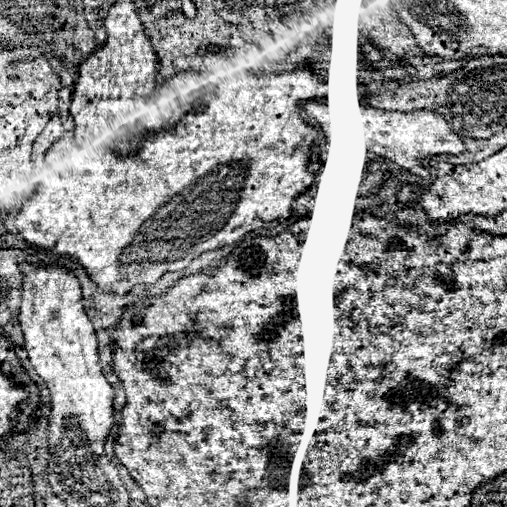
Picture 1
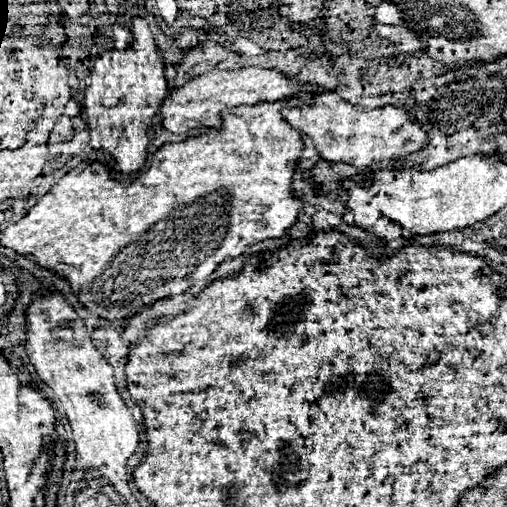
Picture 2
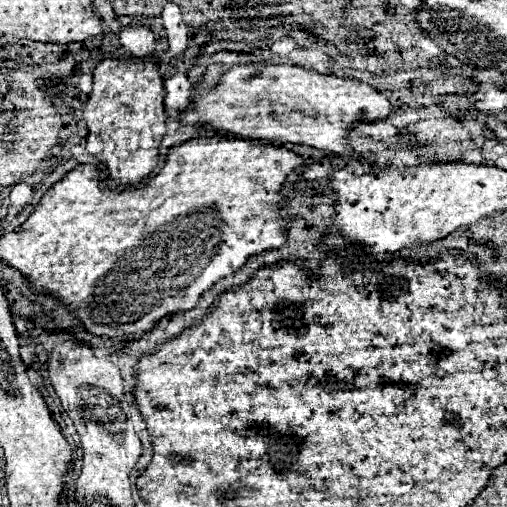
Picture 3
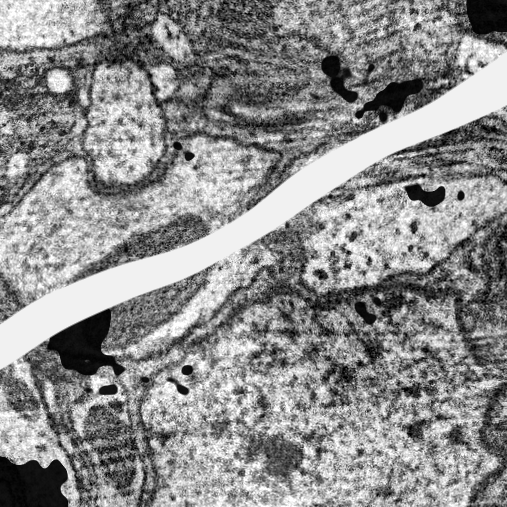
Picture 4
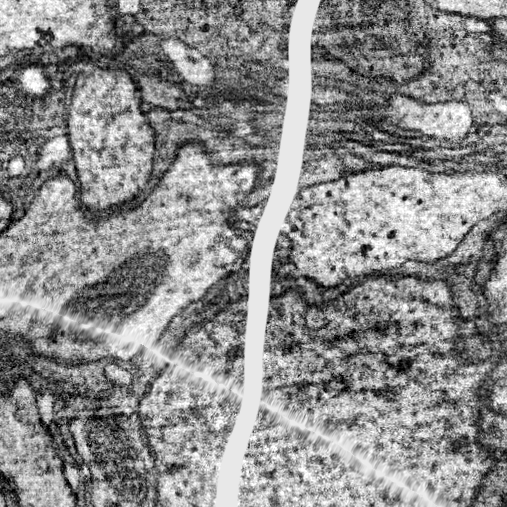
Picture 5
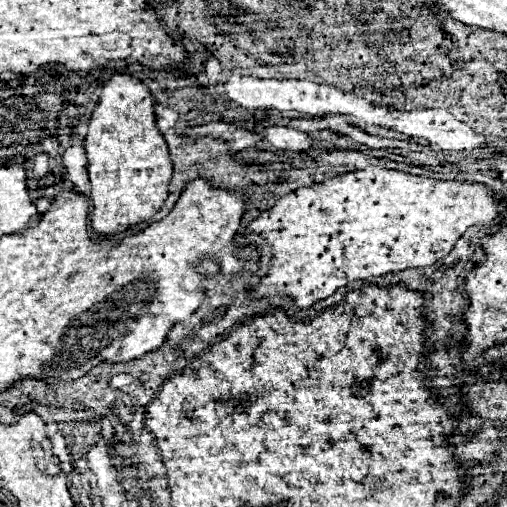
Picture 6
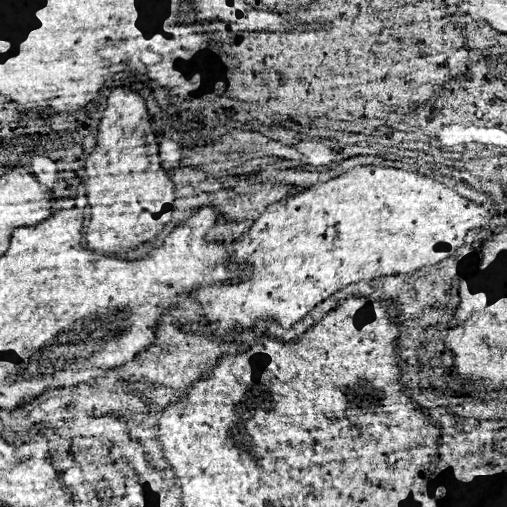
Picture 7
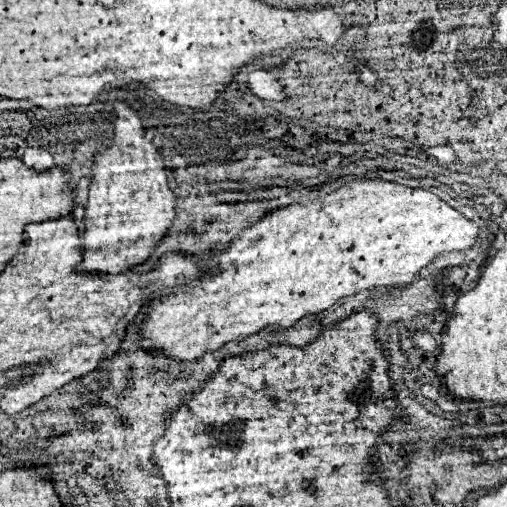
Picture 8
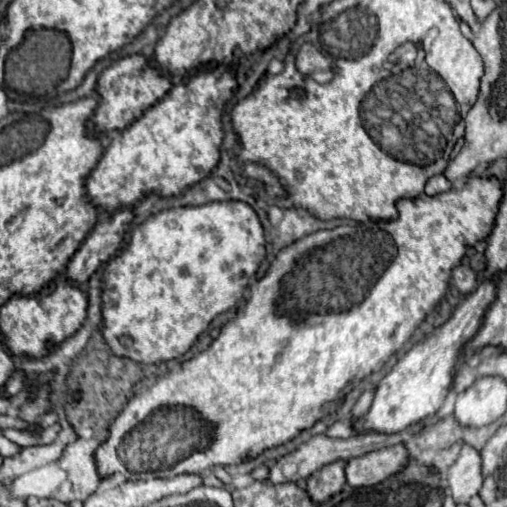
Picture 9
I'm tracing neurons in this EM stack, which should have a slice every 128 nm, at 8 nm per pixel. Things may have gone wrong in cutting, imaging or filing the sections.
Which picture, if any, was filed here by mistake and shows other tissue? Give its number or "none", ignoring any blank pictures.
9

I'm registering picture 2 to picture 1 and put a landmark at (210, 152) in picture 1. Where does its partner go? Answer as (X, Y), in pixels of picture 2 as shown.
(211, 161)

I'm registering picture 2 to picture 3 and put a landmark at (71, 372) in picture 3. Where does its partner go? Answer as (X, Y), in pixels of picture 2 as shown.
(66, 372)

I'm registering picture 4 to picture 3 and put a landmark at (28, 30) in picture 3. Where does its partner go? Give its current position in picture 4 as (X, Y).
(35, 29)

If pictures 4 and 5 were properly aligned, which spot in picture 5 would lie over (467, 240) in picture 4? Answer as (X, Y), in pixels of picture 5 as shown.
(476, 225)

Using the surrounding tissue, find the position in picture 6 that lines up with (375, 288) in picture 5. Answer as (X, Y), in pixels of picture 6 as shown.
(370, 290)

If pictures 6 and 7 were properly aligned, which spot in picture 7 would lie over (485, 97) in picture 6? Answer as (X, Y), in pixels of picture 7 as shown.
(486, 87)

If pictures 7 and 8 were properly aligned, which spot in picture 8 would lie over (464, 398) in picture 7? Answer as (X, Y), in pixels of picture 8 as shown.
(461, 401)

